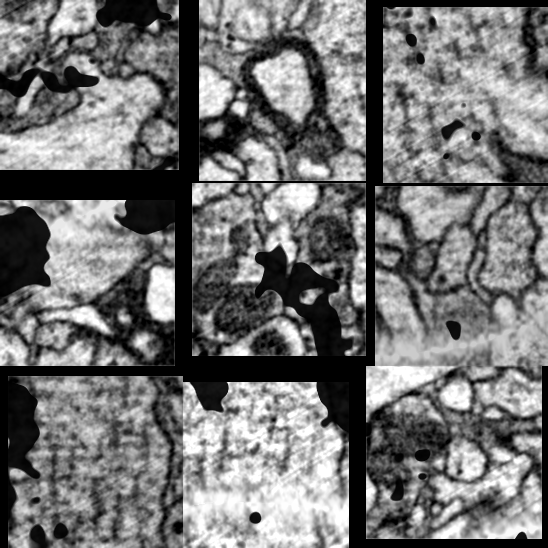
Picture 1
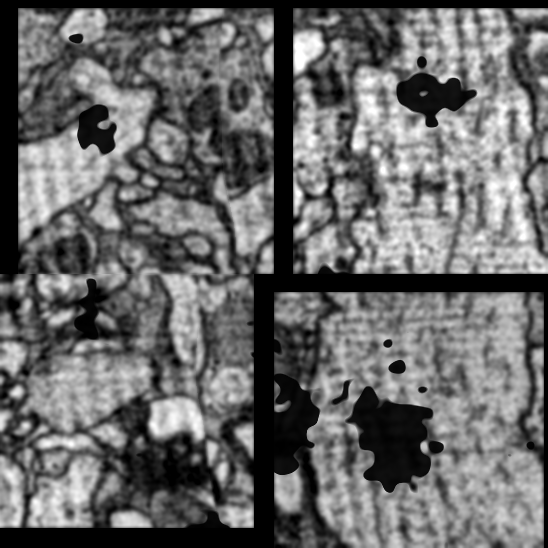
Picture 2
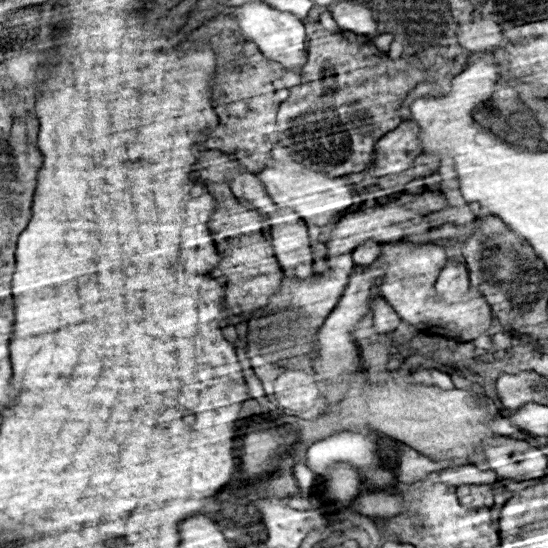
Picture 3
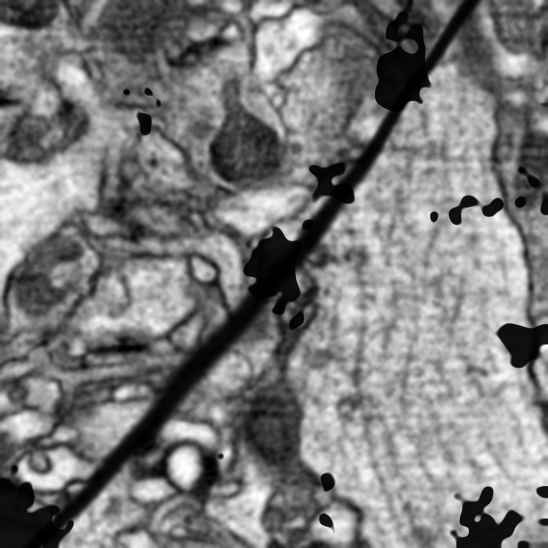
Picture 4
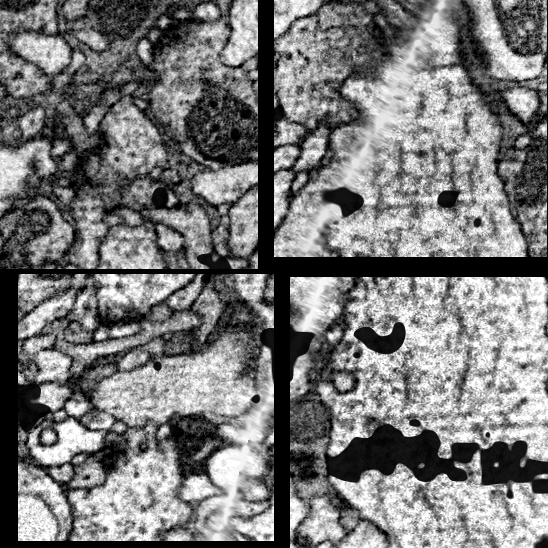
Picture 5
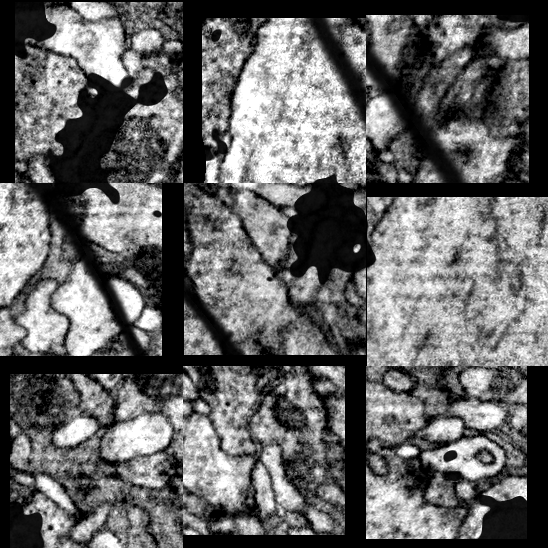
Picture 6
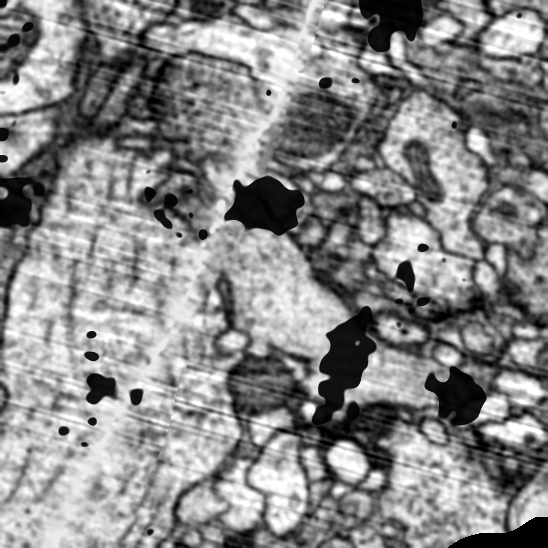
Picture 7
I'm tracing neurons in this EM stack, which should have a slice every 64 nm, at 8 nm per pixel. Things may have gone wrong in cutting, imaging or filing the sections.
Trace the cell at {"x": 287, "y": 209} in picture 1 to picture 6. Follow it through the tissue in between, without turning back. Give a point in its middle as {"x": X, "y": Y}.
{"x": 98, "y": 46}

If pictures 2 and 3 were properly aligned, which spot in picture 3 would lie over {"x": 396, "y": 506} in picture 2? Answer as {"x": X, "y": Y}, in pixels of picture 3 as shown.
{"x": 148, "y": 473}

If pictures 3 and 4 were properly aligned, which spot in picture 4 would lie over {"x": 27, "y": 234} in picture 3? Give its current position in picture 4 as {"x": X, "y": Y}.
{"x": 512, "y": 227}

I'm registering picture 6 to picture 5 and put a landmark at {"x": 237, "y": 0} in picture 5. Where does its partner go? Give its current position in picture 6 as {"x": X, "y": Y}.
{"x": 115, "y": 25}

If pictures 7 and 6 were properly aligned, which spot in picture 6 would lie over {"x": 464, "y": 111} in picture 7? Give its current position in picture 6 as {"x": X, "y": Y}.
{"x": 88, "y": 513}

